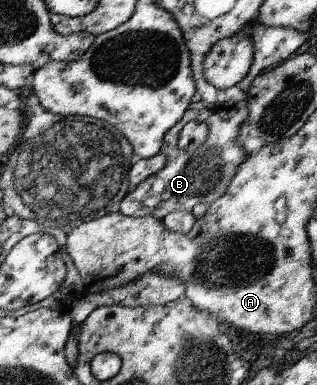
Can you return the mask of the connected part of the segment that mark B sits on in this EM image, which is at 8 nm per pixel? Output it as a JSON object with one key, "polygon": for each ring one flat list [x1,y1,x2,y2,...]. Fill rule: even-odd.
{"polygon":[[204,101,190,103,185,115,178,121,166,134,164,142,160,147,163,154,167,154,169,157,168,162,164,165,162,170,159,170,156,174,152,174,143,180,136,189,128,193,122,200,120,212,128,215,129,217,145,217,154,216,164,220,166,215,169,215,172,211,186,211,189,213,194,212,200,204,207,204,210,206,226,194,228,188,230,188,231,181,234,180,234,176,239,171,239,167,247,160,249,156,247,148,244,147,242,134,243,123,249,118,249,106,246,101,240,101,237,104,208,104],[191,120,195,120,201,123,206,123,208,127,207,139,192,152,183,149,179,146,178,139,180,131]]}

